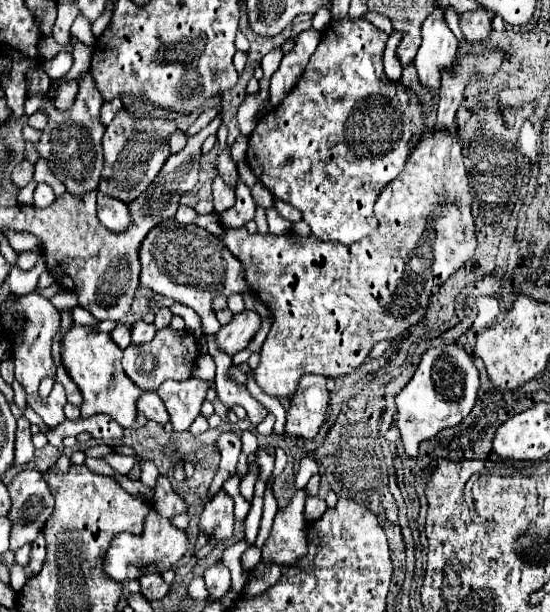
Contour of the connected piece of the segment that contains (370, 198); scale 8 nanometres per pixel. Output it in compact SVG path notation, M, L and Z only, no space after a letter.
M343 19L343 21L331 21L329 27L321 33L321 41L315 49L315 53L311 55L303 77L299 79L299 83L291 89L289 97L285 97L285 101L277 107L273 107L263 119L259 119L257 127L253 129L253 133L249 135L249 147L247 147L247 163L251 167L251 171L255 173L257 179L261 179L261 183L273 193L275 199L281 199L285 203L291 203L293 207L297 207L303 213L303 221L311 227L311 233L315 237L319 237L319 241L337 241L343 245L351 245L367 235L371 235L375 231L377 219L373 215L373 205L379 197L379 191L391 183L401 171L403 165L409 157L409 151L417 145L417 139L423 131L423 119L425 113L417 101L417 97L405 89L401 83L391 83L387 81L385 73L383 73L383 51L385 51L385 43L387 43L387 35L383 31L379 31L375 25L371 25L367 19Z

